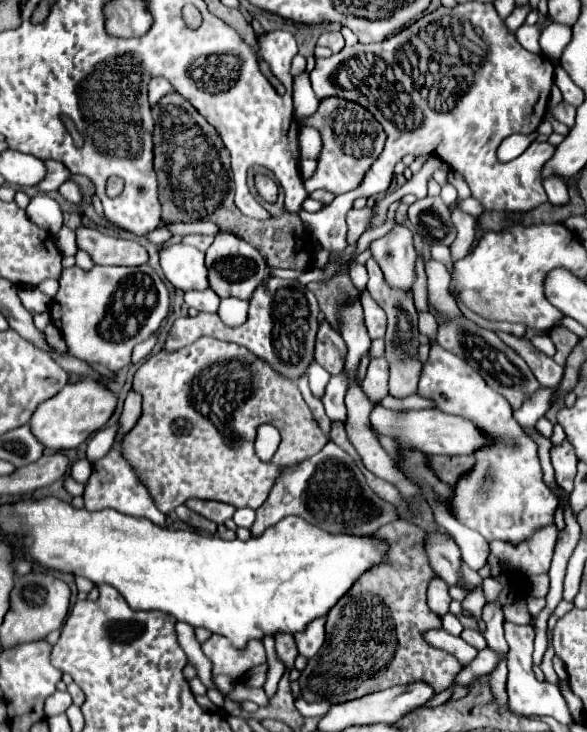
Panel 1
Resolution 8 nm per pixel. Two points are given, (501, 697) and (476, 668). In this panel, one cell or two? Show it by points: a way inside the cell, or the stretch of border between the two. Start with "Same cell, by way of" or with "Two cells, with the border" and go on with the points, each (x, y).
Two cells, with the border (488, 677), (490, 673), (494, 669), (496, 669), (496, 667), (498, 667), (500, 661), (505, 660)

